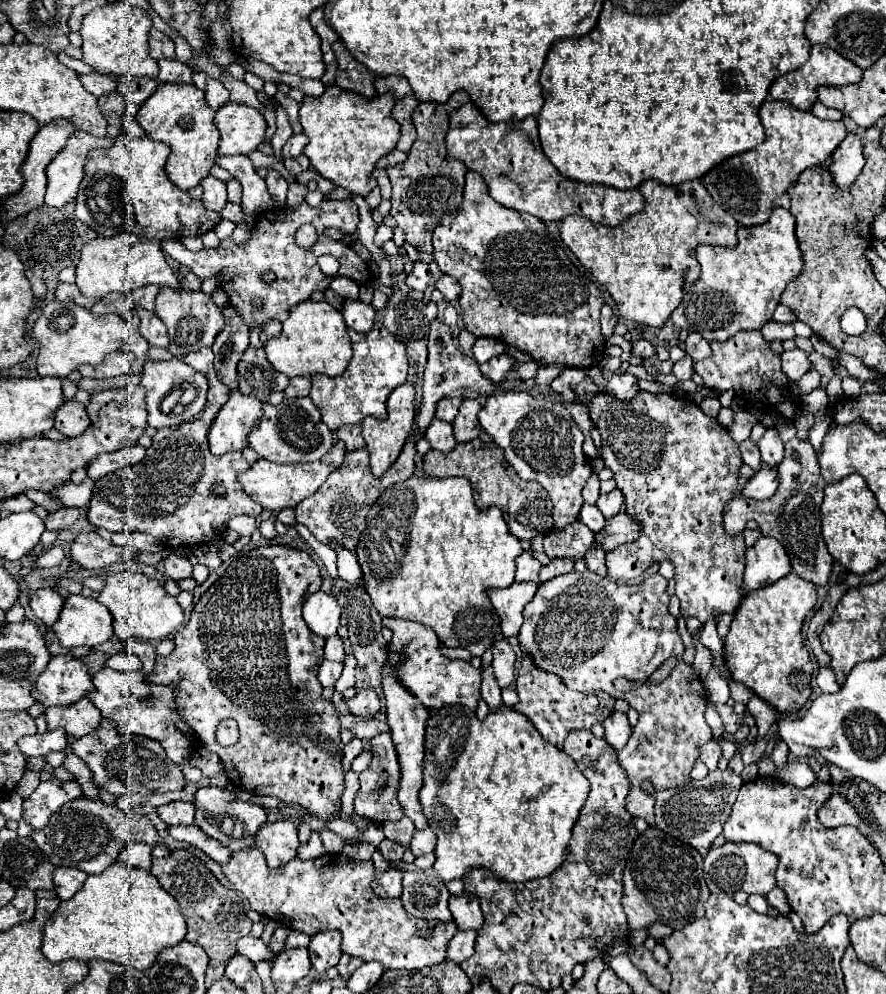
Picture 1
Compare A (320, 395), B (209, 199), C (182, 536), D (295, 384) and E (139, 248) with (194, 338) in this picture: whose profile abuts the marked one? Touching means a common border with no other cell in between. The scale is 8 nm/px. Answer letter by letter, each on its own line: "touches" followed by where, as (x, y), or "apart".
A: apart
B: apart
C: touches (196, 350)
D: apart
E: touches (169, 286)

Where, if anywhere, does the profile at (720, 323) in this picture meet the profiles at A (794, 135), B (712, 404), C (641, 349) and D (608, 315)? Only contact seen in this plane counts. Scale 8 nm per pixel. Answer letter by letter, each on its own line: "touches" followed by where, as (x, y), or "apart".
A: touches (759, 223)
B: apart
C: apart
D: apart

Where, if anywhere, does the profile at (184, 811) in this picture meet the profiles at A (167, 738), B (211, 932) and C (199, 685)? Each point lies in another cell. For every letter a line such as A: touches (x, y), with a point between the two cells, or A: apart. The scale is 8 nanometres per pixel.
A: apart
B: touches (161, 819)
C: apart

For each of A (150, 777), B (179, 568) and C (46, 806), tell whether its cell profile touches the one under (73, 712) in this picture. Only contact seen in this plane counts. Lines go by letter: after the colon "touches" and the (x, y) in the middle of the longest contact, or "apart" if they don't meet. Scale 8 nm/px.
A: touches (90, 731)
B: apart
C: apart

